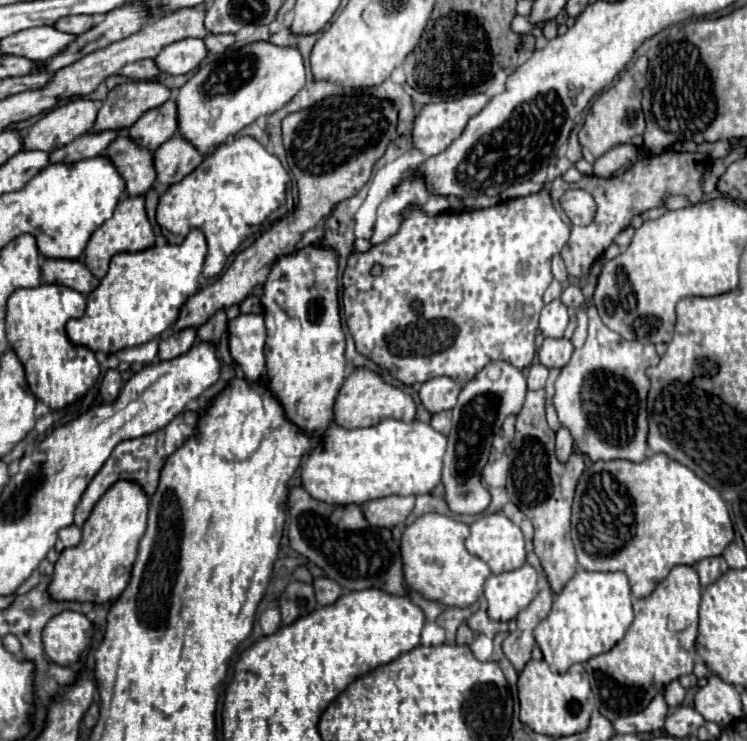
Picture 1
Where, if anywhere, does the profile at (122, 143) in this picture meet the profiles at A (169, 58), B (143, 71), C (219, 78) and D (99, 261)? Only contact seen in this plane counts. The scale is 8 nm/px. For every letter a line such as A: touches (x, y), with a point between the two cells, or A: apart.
A: apart
B: apart
C: apart
D: touches (134, 195)

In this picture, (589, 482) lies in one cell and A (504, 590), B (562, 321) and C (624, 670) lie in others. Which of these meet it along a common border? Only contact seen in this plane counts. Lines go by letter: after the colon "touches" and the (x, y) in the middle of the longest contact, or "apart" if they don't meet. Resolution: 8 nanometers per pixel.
A: apart
B: apart
C: touches (663, 579)

